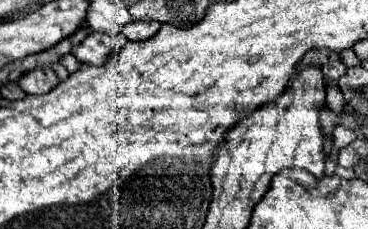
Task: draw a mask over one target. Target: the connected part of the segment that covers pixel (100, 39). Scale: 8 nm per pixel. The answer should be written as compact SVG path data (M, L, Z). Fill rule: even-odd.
M90 32L72 52L80 62L86 62L92 66L104 66L108 64L116 48L118 48L118 42L112 36Z

